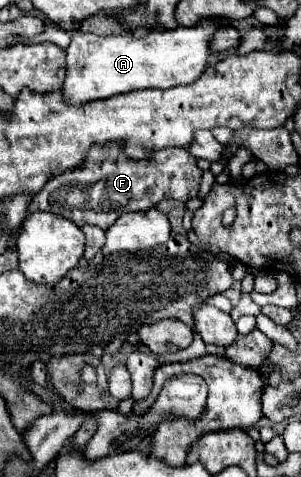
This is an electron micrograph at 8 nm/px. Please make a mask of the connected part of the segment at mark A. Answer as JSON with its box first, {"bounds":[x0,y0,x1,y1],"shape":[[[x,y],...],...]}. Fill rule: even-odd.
{"bounds":[63,18,223,104],"shape":[[[201,18],[193,26],[151,30],[141,38],[131,34],[85,38],[75,32],[67,48],[67,76],[63,84],[65,100],[77,104],[133,90],[163,90],[179,84],[193,84],[203,74],[209,60],[207,56],[211,54],[211,38],[223,28],[223,24],[223,18]]]}

